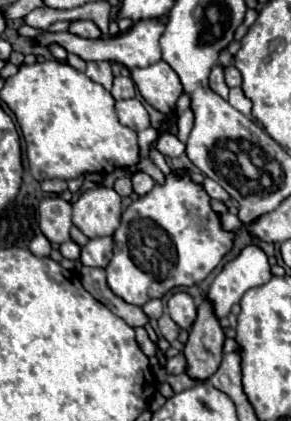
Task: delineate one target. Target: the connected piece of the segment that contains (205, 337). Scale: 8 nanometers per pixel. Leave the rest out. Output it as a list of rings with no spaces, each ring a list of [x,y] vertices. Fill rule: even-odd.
[[[203,296],[183,350],[187,356],[187,374],[197,380],[207,380],[221,364],[223,344],[225,332],[215,316],[211,300]]]

